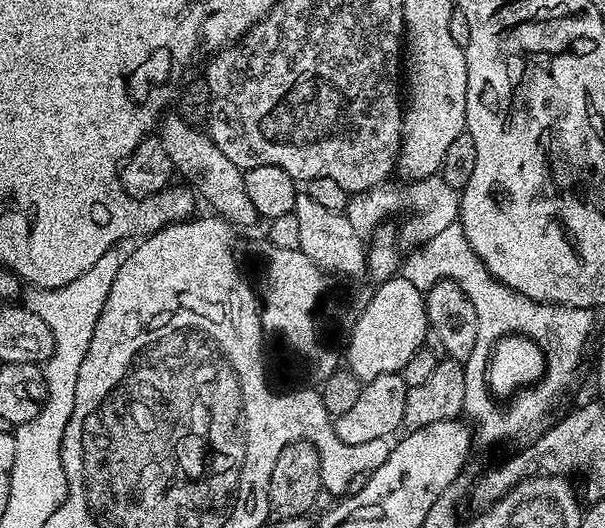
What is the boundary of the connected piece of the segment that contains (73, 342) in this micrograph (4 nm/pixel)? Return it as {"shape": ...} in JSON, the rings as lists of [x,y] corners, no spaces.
{"shape":[[[111,251],[101,257],[86,274],[78,277],[75,284],[56,288],[32,287],[25,292],[24,305],[45,321],[55,341],[55,351],[42,367],[44,380],[50,381],[47,391],[72,391],[72,397],[75,398],[78,371],[85,359],[86,349],[89,348],[94,325],[97,324],[106,297],[109,296],[110,287],[122,263],[123,258]]]}

